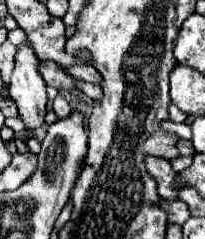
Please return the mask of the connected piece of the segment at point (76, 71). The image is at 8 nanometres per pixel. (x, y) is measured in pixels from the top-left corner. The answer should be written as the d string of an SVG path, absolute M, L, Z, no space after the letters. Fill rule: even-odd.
M73 65L70 67L64 67L64 69L71 74L73 77L83 80L86 82L91 82L97 85L101 85L102 78L99 72L93 66L89 65Z

